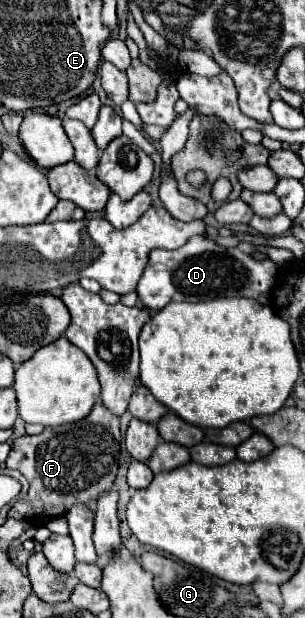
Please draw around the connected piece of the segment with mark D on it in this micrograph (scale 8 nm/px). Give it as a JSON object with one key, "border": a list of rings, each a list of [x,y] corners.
{"border":[[[197,236],[173,252],[153,250],[139,280],[137,294],[149,310],[161,310],[169,302],[203,302],[221,296],[247,296],[267,304],[269,294],[277,284],[277,270],[281,268],[269,258],[261,262],[237,248],[227,250],[207,236]]]}

